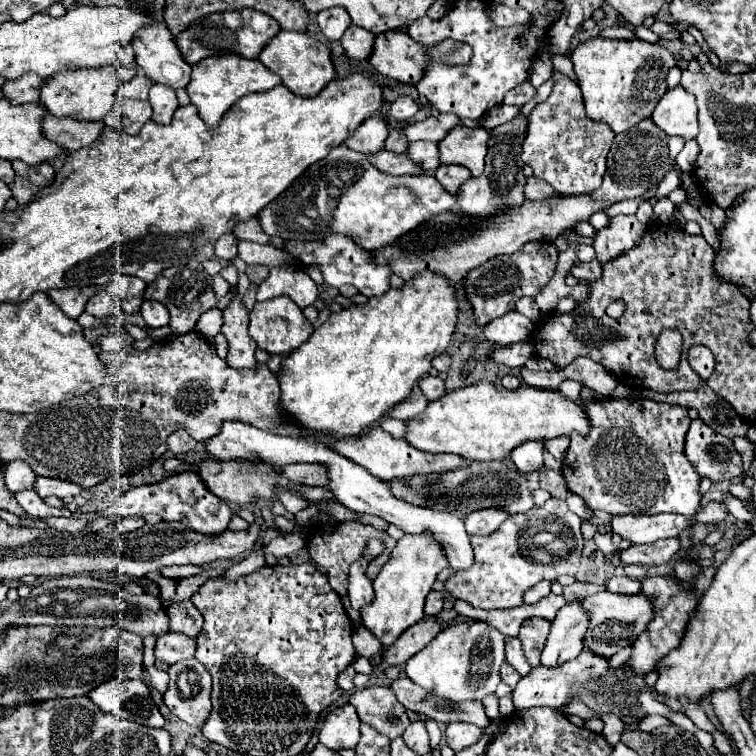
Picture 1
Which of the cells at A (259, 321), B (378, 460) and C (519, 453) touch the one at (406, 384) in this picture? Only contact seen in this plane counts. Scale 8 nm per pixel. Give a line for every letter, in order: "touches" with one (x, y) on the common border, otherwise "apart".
A: touches (301, 344)
B: touches (356, 434)
C: apart

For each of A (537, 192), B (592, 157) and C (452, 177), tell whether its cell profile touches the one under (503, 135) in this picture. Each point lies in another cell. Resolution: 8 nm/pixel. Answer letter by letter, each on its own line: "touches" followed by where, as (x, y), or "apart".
A: touches (523, 190)
B: touches (523, 142)
C: touches (463, 183)

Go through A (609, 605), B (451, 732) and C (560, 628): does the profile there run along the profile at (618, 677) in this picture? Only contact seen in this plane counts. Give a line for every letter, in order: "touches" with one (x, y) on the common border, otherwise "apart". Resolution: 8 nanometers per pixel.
A: touches (596, 653)
B: apart
C: touches (562, 663)

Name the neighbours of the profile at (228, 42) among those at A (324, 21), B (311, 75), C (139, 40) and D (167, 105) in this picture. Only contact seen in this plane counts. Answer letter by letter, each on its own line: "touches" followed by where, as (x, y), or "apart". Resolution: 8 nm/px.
A: apart
B: touches (266, 43)
C: touches (180, 52)
D: apart

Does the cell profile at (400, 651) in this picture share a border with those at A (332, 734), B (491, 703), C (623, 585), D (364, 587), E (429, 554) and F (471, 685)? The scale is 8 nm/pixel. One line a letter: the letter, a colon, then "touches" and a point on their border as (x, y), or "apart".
A: apart
B: apart
C: apart
D: apart
E: touches (404, 631)
F: touches (424, 647)

